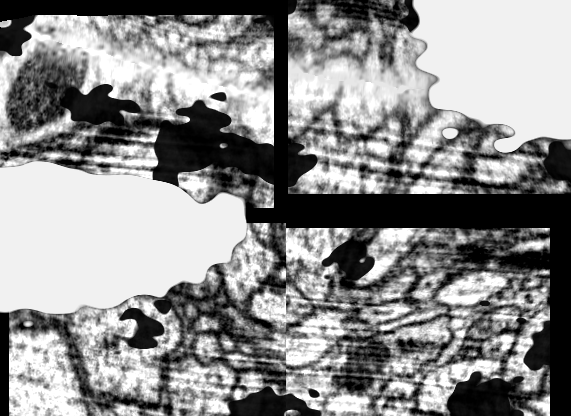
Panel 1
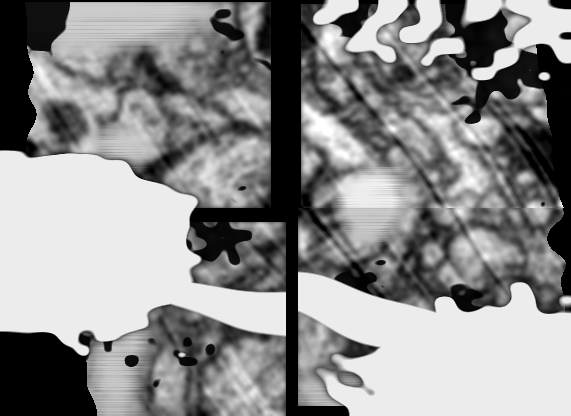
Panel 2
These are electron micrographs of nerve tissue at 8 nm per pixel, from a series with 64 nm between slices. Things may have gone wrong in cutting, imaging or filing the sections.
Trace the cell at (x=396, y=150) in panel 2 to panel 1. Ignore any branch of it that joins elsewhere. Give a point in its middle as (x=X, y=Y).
(x=294, y=308)

